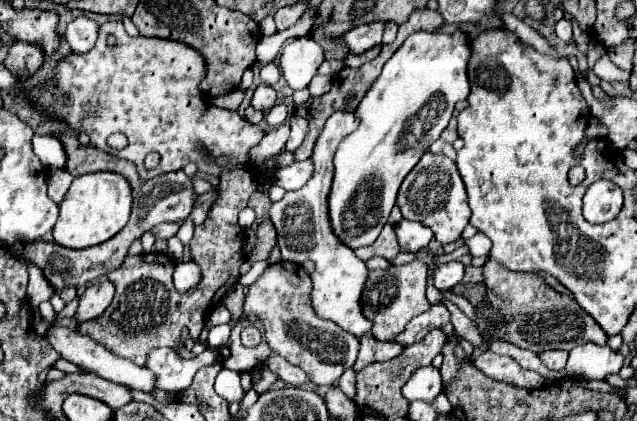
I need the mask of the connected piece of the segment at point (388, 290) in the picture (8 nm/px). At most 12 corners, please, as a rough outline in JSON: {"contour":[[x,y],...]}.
{"contour":[[419,259],[371,269],[361,293],[377,341],[431,305]]}

